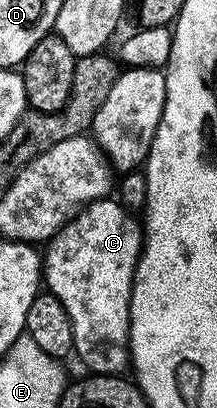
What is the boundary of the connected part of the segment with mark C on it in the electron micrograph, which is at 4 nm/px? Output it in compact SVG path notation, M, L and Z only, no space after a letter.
M112 197L100 198L90 206L82 206L64 228L48 239L43 250L43 282L48 293L56 296L71 316L75 332L73 349L89 374L121 374L129 361L129 305L137 261L143 249L143 226L132 213Z

